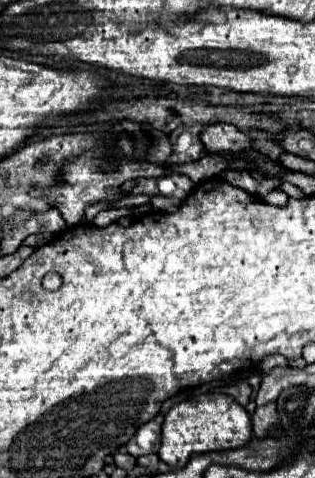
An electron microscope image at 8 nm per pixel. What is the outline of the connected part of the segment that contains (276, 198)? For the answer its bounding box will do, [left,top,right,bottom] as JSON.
[264,189,288,207]

